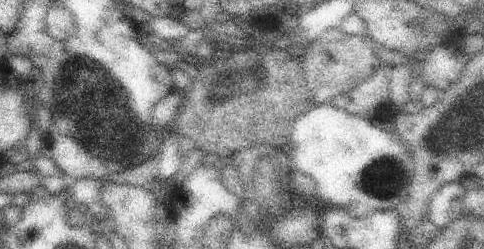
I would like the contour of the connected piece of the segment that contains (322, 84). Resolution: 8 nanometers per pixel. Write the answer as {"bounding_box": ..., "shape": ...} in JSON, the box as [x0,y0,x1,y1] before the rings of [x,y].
{"bounding_box":[301,28,385,106],"shape":[[[327,28],[319,34],[319,38],[305,46],[305,54],[301,58],[305,82],[311,90],[313,106],[331,104],[335,98],[347,94],[353,90],[359,82],[373,76],[373,72],[379,68],[379,64],[385,60],[381,54],[377,54],[377,42],[371,36],[349,36],[343,34],[341,28]]]}

